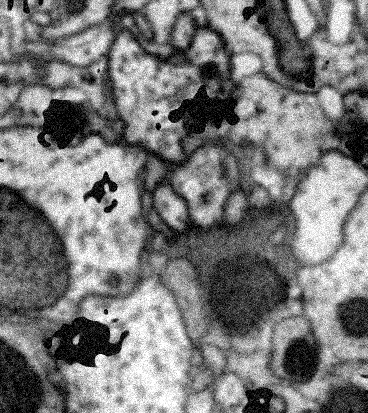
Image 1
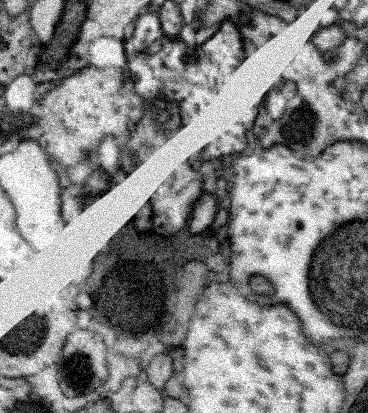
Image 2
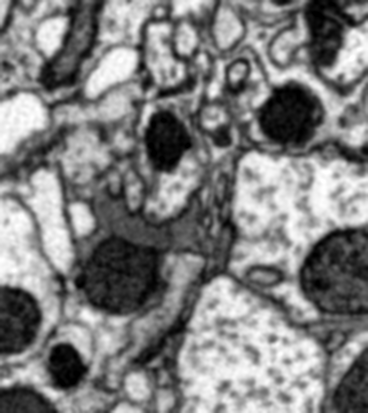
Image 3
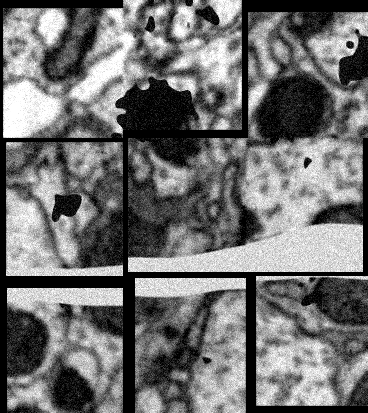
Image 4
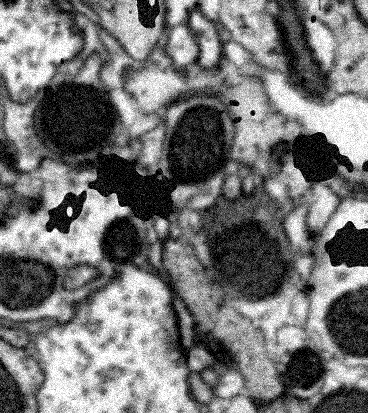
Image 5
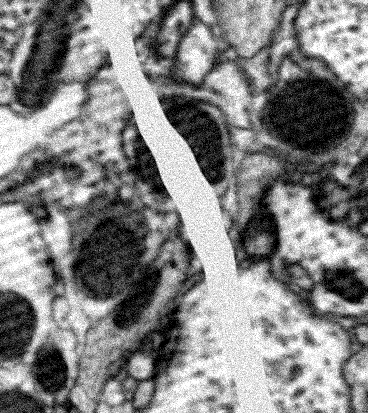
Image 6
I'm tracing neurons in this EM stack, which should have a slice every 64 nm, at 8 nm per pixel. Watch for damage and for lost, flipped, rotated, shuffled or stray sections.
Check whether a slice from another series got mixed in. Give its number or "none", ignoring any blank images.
none

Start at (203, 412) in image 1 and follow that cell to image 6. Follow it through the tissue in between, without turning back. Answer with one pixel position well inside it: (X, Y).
(142, 395)

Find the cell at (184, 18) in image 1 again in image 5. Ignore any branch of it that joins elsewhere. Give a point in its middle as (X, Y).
(183, 47)

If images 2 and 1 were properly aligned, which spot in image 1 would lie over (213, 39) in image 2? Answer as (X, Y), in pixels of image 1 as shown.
(138, 56)

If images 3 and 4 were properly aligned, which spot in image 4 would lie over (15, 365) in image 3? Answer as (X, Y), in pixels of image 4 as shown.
(21, 385)

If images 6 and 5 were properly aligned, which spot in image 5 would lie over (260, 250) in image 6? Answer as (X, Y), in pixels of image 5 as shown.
(118, 254)

